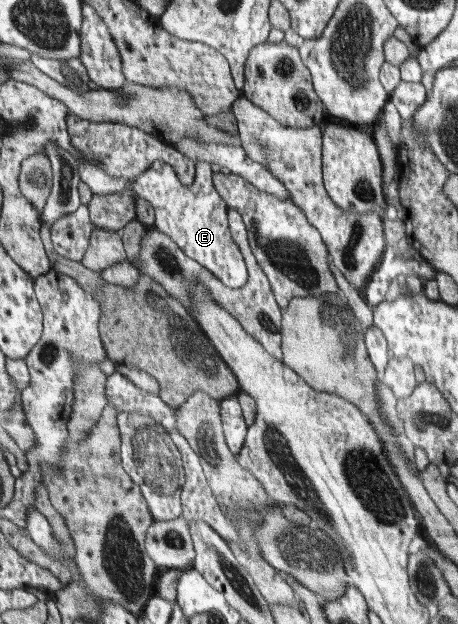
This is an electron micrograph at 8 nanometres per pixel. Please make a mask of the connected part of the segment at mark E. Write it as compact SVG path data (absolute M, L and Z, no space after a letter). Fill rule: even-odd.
M163 160L154 161L135 182L129 182L127 178L113 178L100 167L89 164L81 164L79 171L81 182L89 185L93 194L112 194L130 189L137 198L150 201L156 215L152 227L166 233L190 258L205 266L227 287L240 288L248 280L248 268L228 225L229 207L213 185L210 163L196 161L194 166L195 181L191 185L183 185L174 167Z

